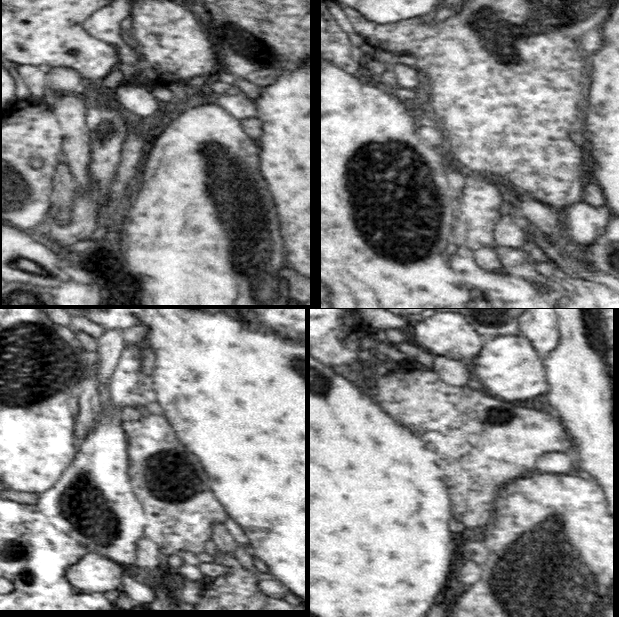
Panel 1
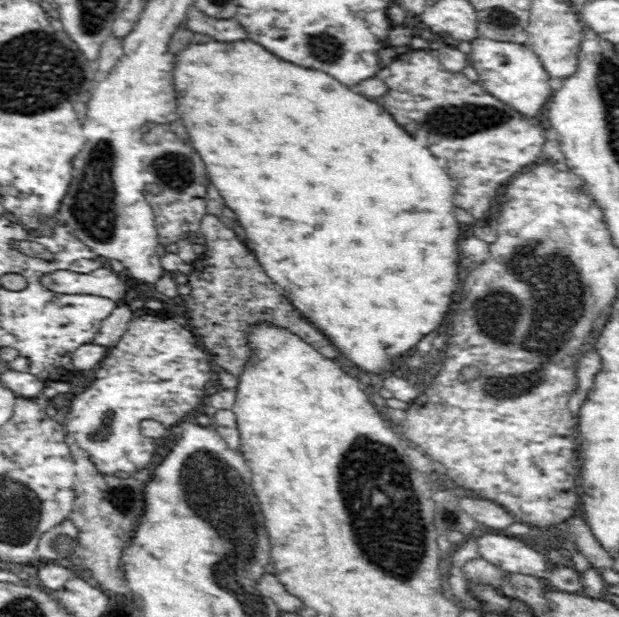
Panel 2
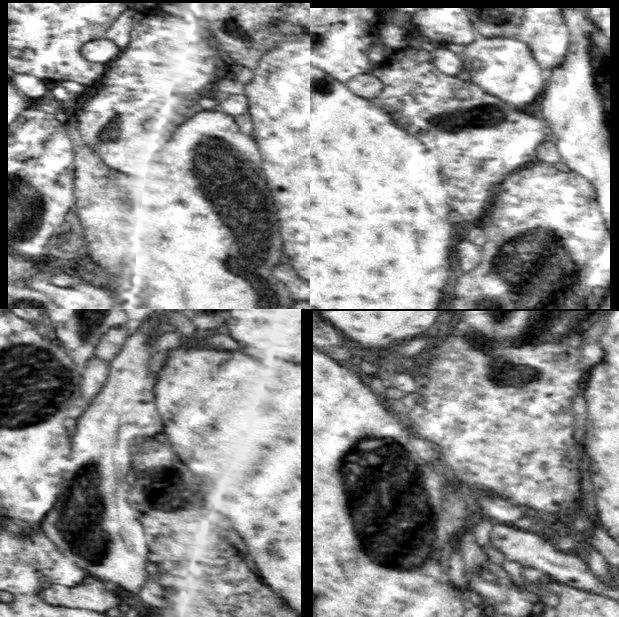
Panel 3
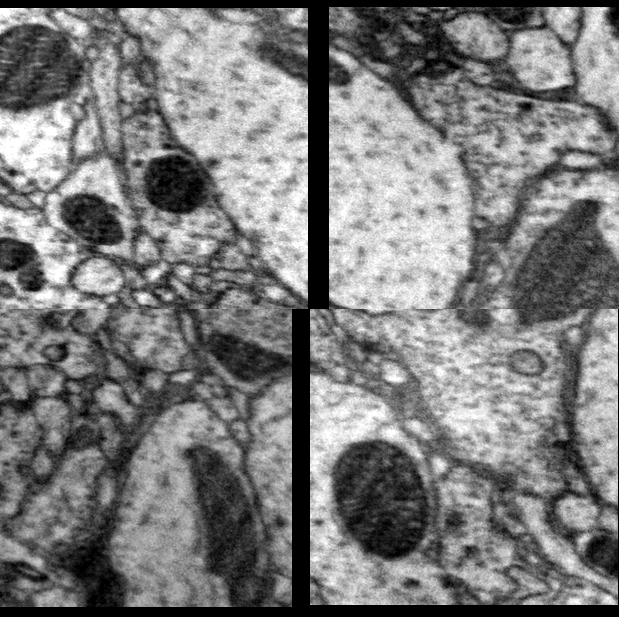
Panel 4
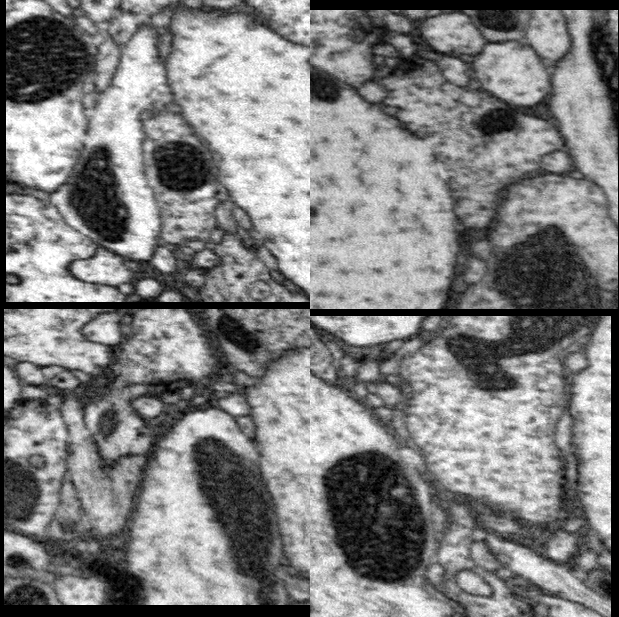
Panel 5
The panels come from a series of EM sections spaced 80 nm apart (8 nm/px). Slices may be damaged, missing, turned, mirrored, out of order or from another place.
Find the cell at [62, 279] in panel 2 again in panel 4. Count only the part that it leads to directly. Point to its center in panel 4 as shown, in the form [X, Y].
[99, 276]

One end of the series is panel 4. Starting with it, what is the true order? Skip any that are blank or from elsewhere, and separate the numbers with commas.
4, 1, 5, 3, 2

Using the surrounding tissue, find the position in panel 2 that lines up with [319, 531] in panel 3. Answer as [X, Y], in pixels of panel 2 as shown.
[314, 536]

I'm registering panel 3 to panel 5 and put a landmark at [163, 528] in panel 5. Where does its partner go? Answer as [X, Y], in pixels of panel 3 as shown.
[167, 227]

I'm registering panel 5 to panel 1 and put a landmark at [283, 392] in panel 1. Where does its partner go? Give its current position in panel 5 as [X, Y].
[293, 84]

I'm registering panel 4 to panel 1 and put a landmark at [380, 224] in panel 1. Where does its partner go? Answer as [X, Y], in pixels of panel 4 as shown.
[367, 522]

